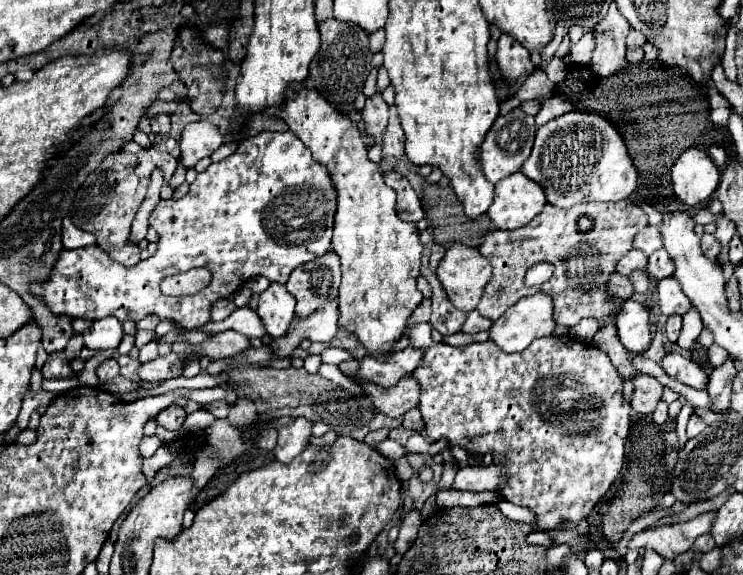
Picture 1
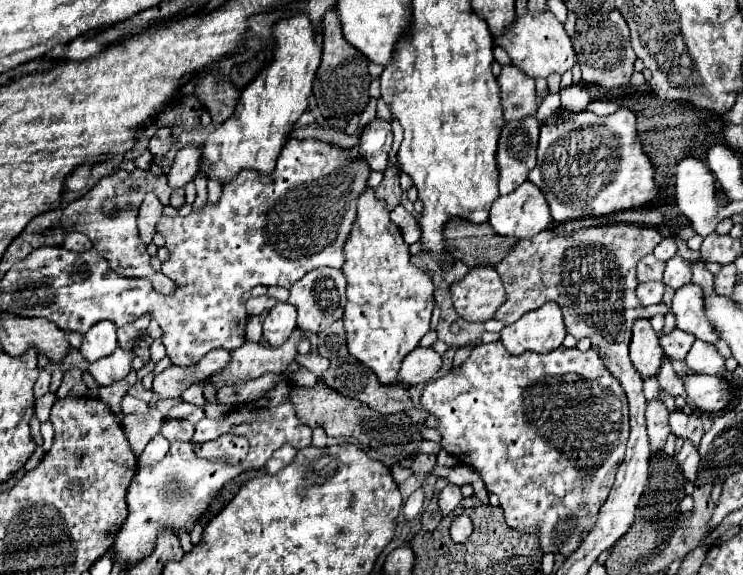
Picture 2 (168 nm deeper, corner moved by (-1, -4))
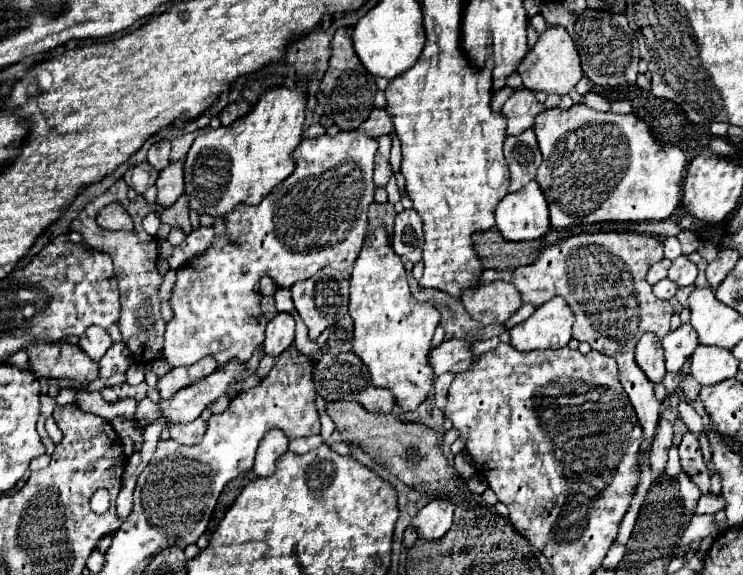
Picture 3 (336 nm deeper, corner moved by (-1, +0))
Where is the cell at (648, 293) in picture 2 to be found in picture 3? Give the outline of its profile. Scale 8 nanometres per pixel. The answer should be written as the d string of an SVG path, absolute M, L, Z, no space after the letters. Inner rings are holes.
M663 279L653 287L653 293L657 293L659 299L671 299L677 293L677 289L679 289L677 283L673 283L671 279Z

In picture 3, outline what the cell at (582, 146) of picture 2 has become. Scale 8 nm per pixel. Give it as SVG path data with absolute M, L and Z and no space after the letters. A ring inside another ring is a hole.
M573 105L567 111L547 109L535 117L533 131L543 153L537 183L547 199L553 229L605 221L663 221L677 209L687 159L679 147L657 143L647 123L635 115L599 113L585 105Z

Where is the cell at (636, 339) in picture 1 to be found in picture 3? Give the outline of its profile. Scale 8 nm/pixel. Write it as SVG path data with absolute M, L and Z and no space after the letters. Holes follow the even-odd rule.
M645 333L645 337L639 339L635 349L635 359L641 371L649 377L653 383L661 383L665 377L665 363L663 363L663 349L661 343L653 333Z

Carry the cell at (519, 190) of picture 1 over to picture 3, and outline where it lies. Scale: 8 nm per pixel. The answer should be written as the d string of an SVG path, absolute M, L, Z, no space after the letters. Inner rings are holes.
M535 181L509 193L495 211L497 229L507 241L543 239L549 231L547 201Z

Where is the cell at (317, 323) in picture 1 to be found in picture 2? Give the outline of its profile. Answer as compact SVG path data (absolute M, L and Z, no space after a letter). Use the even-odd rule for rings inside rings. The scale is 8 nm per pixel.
M295 327L291 337L281 347L245 341L245 345L235 349L229 365L221 373L215 373L211 381L215 387L223 387L237 381L261 377L263 373L281 373L297 357L297 345L303 339L307 339L305 331Z

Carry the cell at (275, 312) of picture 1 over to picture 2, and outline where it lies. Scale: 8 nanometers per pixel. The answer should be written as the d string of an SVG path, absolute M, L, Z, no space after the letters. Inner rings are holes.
M279 301L263 321L263 337L269 341L269 345L273 347L283 345L283 341L287 341L287 337L295 329L295 319L297 309L289 303Z

